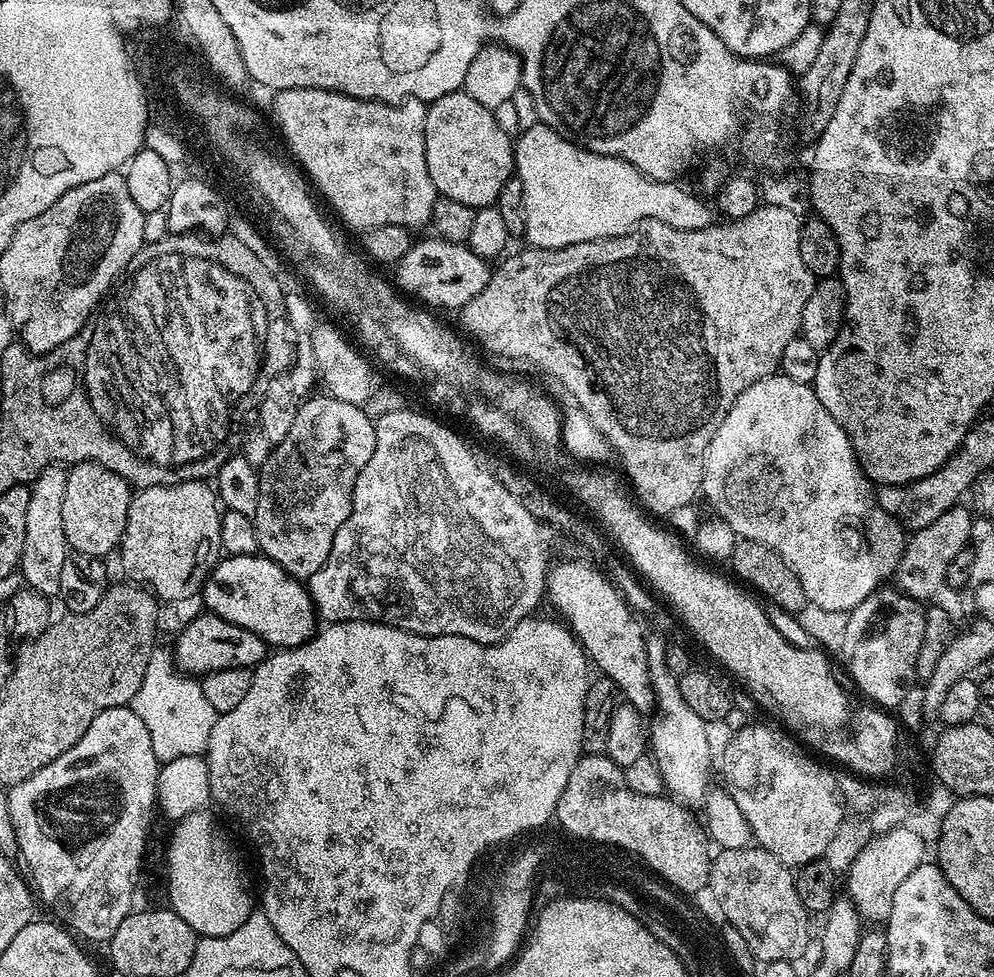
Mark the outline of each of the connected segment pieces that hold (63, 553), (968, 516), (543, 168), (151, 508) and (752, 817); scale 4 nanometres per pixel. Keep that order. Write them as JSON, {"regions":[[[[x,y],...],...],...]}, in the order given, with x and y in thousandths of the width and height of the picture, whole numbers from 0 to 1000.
{"regions":[[[[60,477],[42,481],[30,496],[30,519],[26,521],[26,559],[18,585],[27,601],[49,612],[60,609],[62,575],[66,575],[70,567],[66,542],[62,542],[62,509],[66,507],[67,488],[67,482]]],[[[963,518],[952,522],[944,534],[931,540],[923,540],[912,550],[909,563],[899,586],[900,601],[921,614],[934,616],[945,602],[951,601],[952,583],[963,566],[975,560],[980,528],[973,519]]],[[[539,126],[526,132],[518,140],[519,157],[518,179],[525,186],[527,200],[527,242],[537,254],[564,254],[581,248],[609,246],[625,242],[639,233],[647,225],[670,227],[678,235],[706,235],[718,227],[718,217],[700,201],[695,201],[685,189],[670,184],[655,184],[646,178],[625,160],[598,158],[589,151],[582,151],[576,143],[553,133],[553,129]]],[[[203,491],[140,501],[131,514],[127,542],[119,558],[126,591],[148,599],[162,615],[200,611],[210,585],[223,572],[222,527],[216,498]]],[[[765,741],[744,746],[731,759],[722,786],[728,789],[727,806],[736,814],[738,821],[742,821],[746,837],[751,837],[756,859],[779,874],[779,878],[801,890],[816,880],[826,879],[840,865],[840,856],[845,854],[849,843],[850,820],[841,808],[840,793],[833,791],[819,777],[813,776],[814,771],[800,756],[785,749]]]]}

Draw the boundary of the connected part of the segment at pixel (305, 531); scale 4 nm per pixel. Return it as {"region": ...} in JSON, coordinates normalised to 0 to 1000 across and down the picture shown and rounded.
{"region":[[[329,403],[311,404],[303,412],[300,424],[296,424],[296,433],[292,436],[292,444],[280,452],[266,476],[260,481],[260,518],[258,519],[258,546],[262,556],[262,565],[275,573],[288,588],[297,594],[309,596],[332,571],[332,559],[336,559],[336,547],[348,534],[354,524],[354,507],[356,493],[360,493],[360,485],[364,485],[364,477],[372,473],[372,465],[376,465],[378,451],[378,435],[375,427],[366,423],[361,414],[344,411]]]}

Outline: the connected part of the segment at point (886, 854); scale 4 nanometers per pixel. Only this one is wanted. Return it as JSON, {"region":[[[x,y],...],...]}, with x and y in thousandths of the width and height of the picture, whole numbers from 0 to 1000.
{"region":[[[911,843],[876,857],[854,881],[852,918],[868,941],[890,945],[898,927],[900,912],[927,884],[931,883],[934,864]]]}

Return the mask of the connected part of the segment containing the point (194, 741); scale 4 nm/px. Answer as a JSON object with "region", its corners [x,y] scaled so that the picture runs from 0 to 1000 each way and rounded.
{"region":[[[158,662],[154,666],[151,678],[147,682],[147,690],[143,694],[143,702],[139,702],[139,710],[135,710],[132,725],[147,739],[147,747],[151,747],[151,760],[155,764],[155,772],[163,780],[184,776],[187,773],[197,773],[208,771],[211,759],[211,747],[215,747],[215,739],[218,729],[215,723],[207,715],[207,710],[203,710],[201,696],[194,694],[181,687],[172,666]]]}

